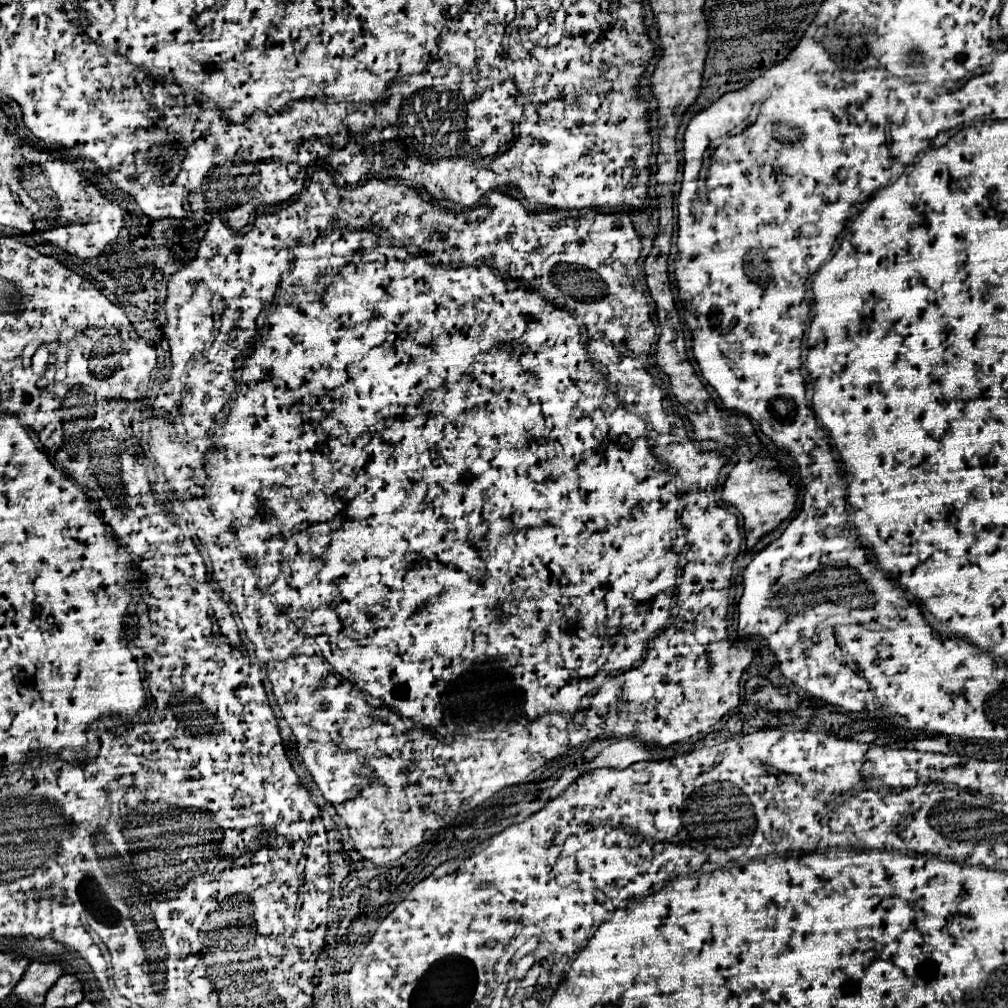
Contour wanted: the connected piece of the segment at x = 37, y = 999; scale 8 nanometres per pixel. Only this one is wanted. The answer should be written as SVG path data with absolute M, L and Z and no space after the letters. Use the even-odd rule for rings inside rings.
M34 961L26 969L26 975L18 981L14 995L18 1001L28 1005L42 1005L46 993L50 987L58 981L58 977L64 973L64 967L60 963L40 963Z

